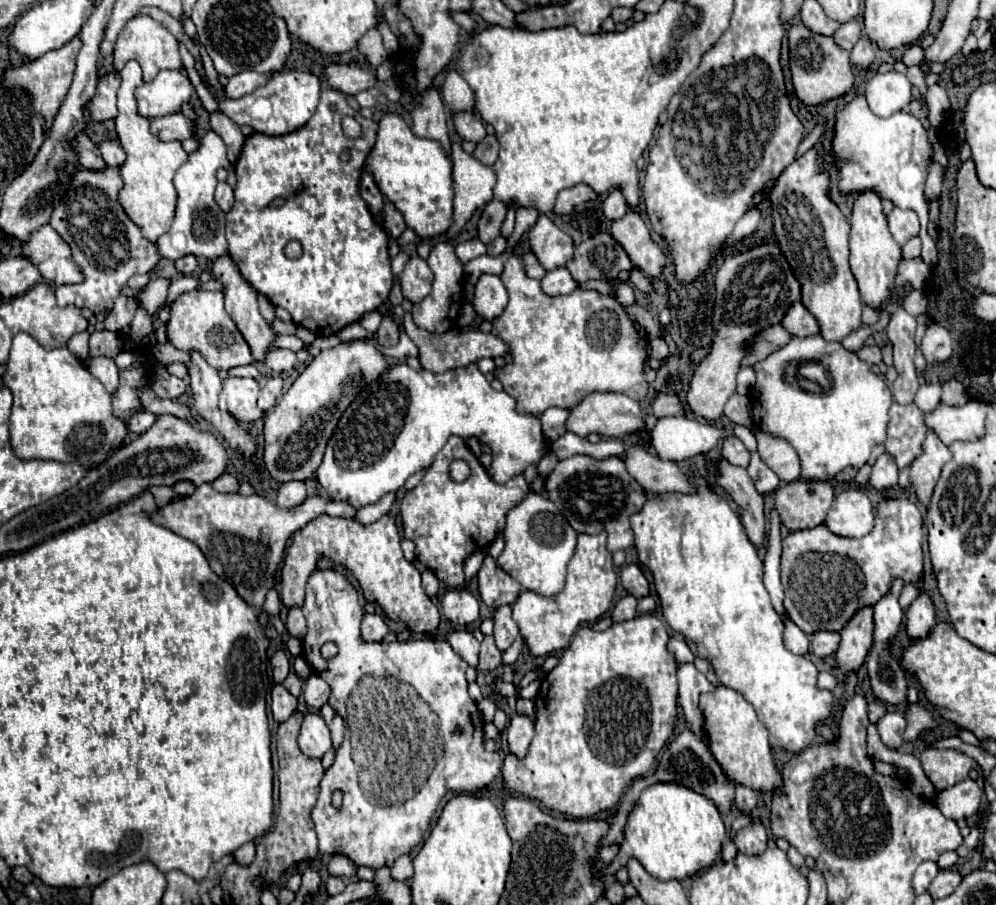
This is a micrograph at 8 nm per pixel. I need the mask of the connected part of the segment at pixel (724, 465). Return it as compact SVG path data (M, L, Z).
M726 460L718 462L718 484L734 498L734 502L742 508L742 524L750 542L756 548L764 548L766 544L766 518L764 518L764 500L756 492L752 478L744 468L736 468Z

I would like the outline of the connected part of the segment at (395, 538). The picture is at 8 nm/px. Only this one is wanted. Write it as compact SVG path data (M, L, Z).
M384 514L380 520L368 526L362 526L354 518L318 516L292 536L286 550L286 558L280 568L282 604L286 608L300 608L304 604L308 578L316 570L318 558L328 558L334 566L348 570L356 578L364 600L378 604L388 620L402 622L412 632L436 630L440 624L440 612L424 592L416 566L404 558L400 542L402 536L396 518L390 514Z

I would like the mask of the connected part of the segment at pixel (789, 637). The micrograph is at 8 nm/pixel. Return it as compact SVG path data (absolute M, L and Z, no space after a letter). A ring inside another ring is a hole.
M788 618L784 622L784 626L783 641L785 647L796 655L808 653L810 649L808 636L792 620L788 620Z

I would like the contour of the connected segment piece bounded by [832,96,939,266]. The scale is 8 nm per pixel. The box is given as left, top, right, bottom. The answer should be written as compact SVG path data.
M856 96L836 112L832 154L836 166L840 168L838 188L842 194L862 194L872 190L880 198L892 200L894 206L910 208L920 216L921 257L929 266L936 265L939 254L934 240L927 233L928 202L924 198L926 162L932 154L932 146L920 120L908 116L906 112L894 112L890 118L880 118L868 108L864 96Z

